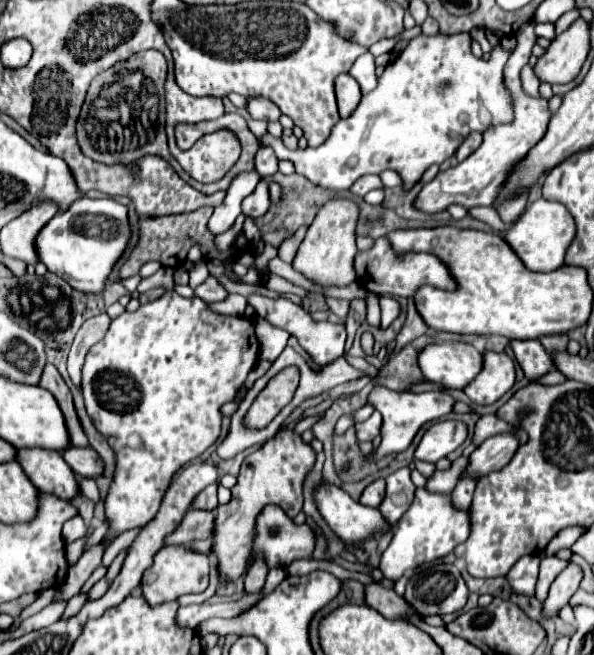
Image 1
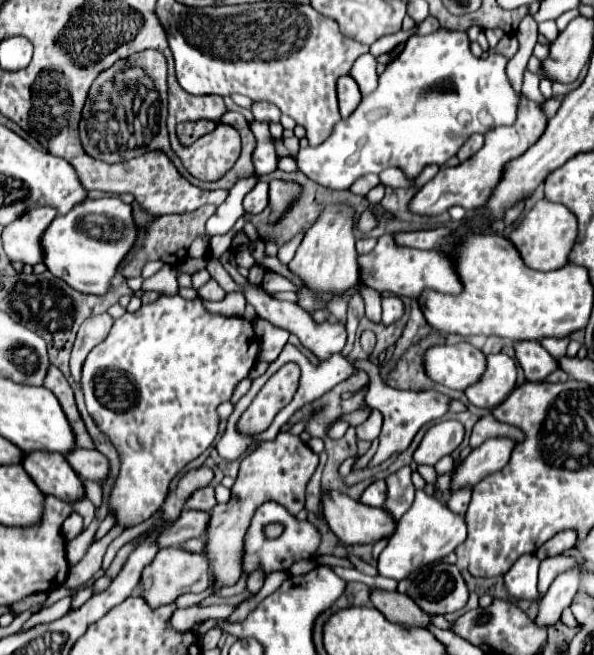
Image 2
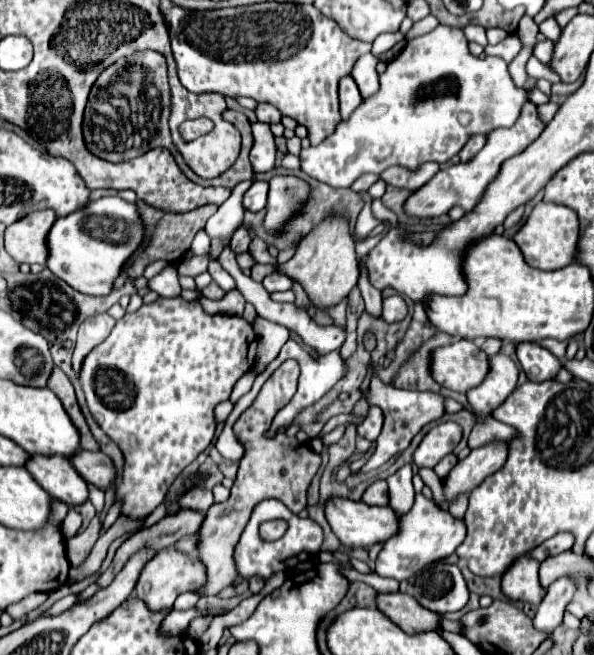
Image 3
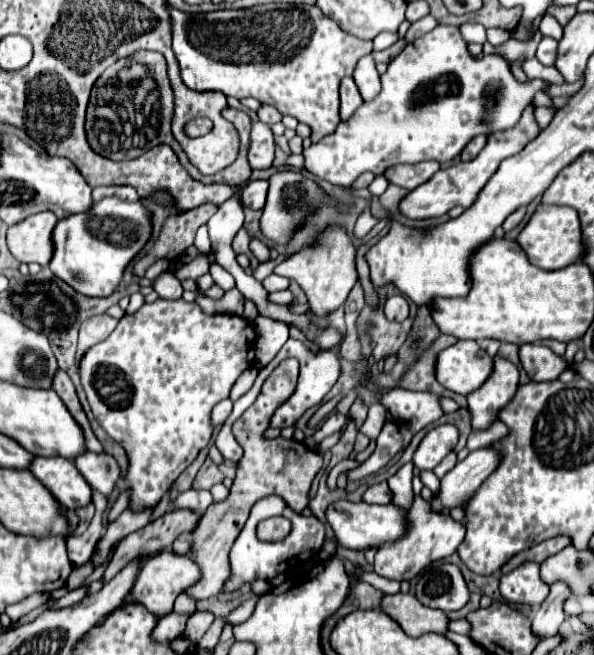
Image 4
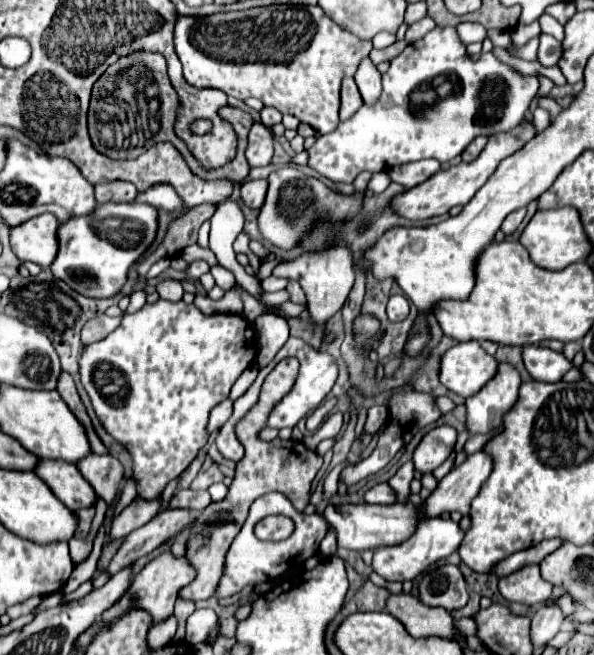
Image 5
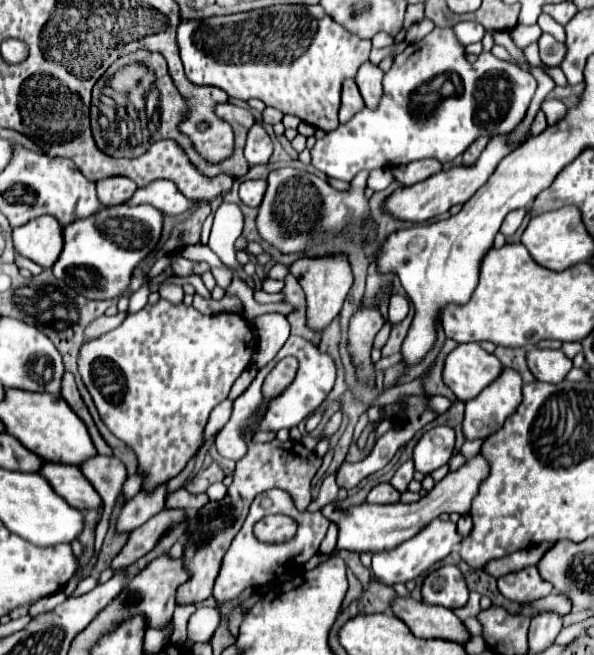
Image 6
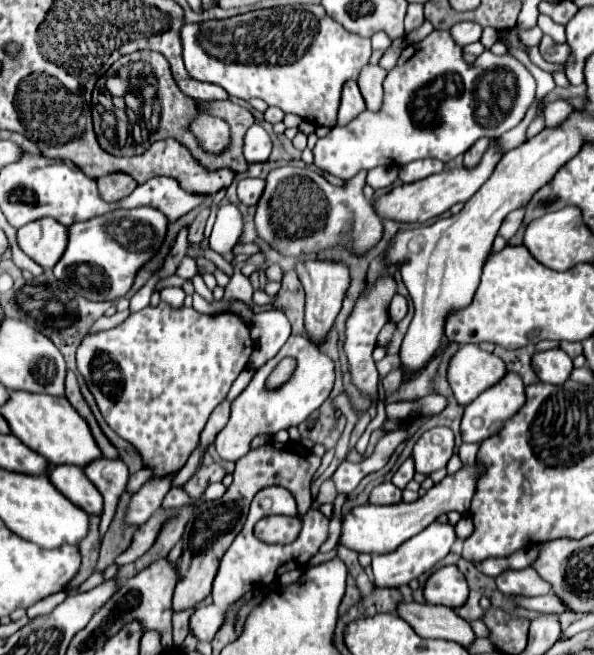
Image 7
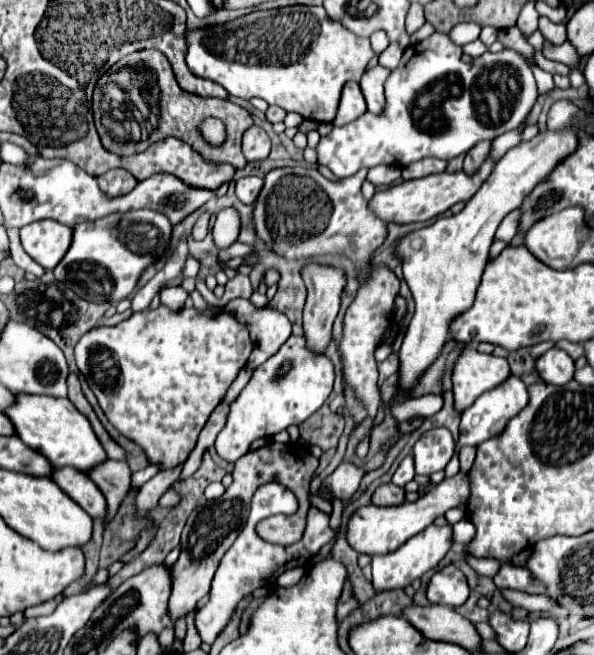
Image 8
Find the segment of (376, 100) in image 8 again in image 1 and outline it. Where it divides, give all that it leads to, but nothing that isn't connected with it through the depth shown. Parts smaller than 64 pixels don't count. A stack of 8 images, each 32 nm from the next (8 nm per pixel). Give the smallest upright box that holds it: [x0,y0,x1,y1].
[350,52,378,94]

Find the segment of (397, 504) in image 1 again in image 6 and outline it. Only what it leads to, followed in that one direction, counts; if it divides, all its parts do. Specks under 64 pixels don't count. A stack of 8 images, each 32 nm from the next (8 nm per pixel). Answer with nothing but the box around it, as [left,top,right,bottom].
[390,460,414,492]

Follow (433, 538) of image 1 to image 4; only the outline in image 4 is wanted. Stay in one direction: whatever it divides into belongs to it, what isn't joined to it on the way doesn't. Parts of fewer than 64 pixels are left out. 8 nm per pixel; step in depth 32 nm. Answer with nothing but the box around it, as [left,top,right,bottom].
[374,495,466,582]

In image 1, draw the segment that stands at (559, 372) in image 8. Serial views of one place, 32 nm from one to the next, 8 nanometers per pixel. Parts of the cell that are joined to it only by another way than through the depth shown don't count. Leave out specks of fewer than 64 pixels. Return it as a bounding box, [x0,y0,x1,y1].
[512,340,554,382]

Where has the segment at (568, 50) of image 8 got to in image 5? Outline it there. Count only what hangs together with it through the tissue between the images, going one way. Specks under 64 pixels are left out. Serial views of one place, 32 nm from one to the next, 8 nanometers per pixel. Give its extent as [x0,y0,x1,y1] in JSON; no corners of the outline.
[538,34,562,66]

